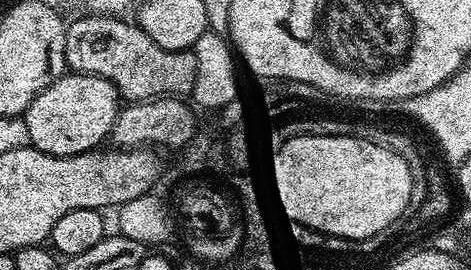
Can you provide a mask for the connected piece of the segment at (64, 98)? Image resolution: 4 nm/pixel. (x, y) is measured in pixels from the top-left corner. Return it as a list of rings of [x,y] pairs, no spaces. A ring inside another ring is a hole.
[[[65,73],[55,79],[36,100],[24,110],[22,120],[29,130],[31,146],[37,147],[47,155],[80,155],[84,151],[99,148],[103,139],[107,140],[116,123],[116,116],[122,106],[122,96],[110,81],[97,75],[83,73]]]

